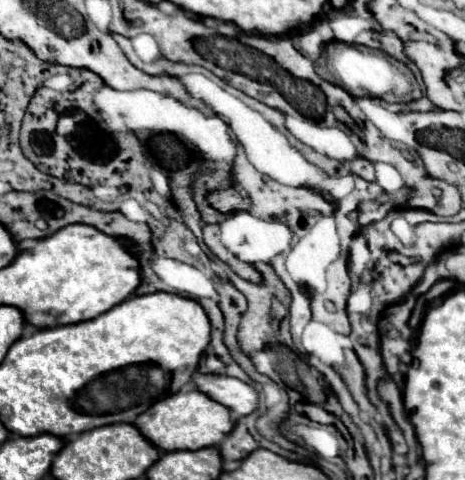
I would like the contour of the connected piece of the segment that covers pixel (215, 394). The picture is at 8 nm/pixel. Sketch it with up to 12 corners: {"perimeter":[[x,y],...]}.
{"perimeter":[[227,375],[195,379],[199,391],[235,417],[259,407],[259,393]]}

